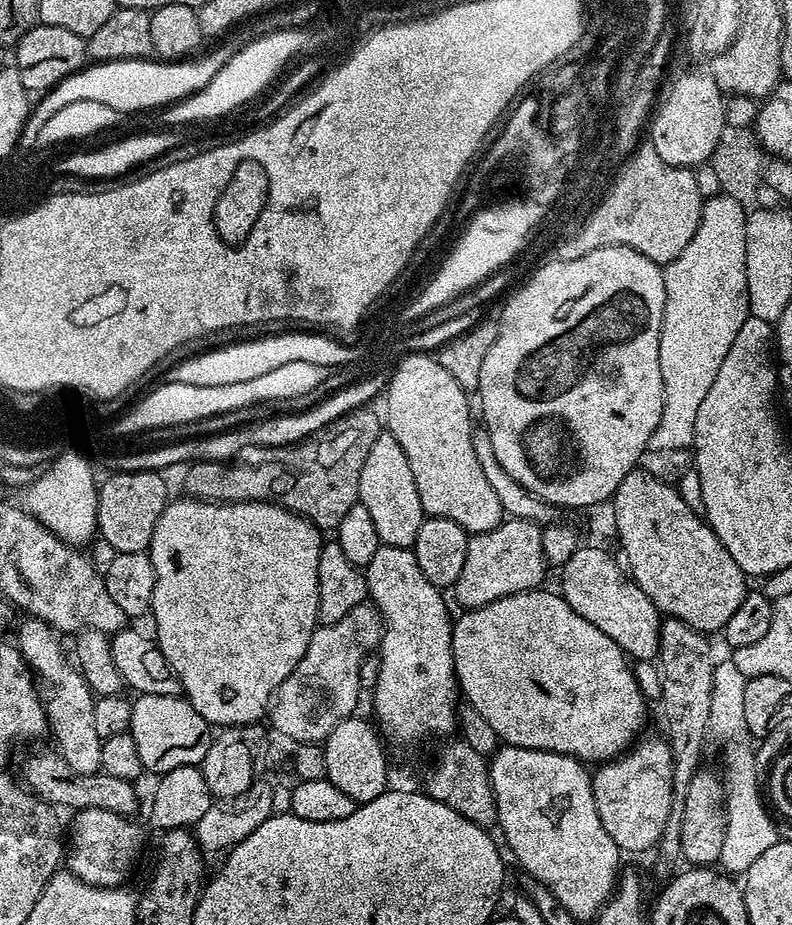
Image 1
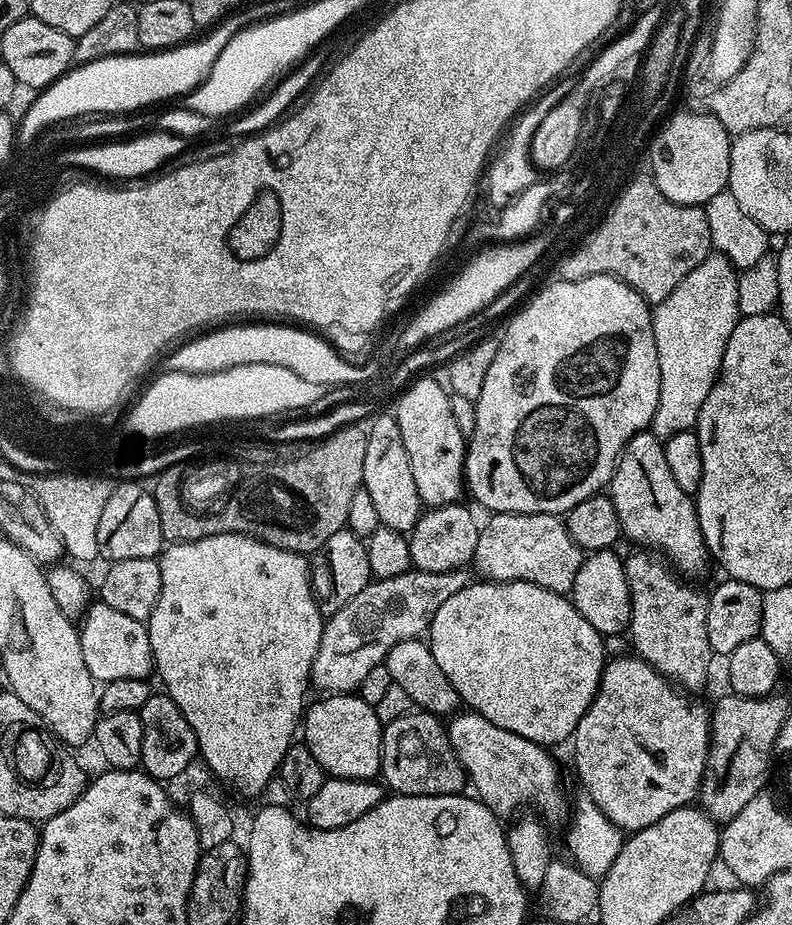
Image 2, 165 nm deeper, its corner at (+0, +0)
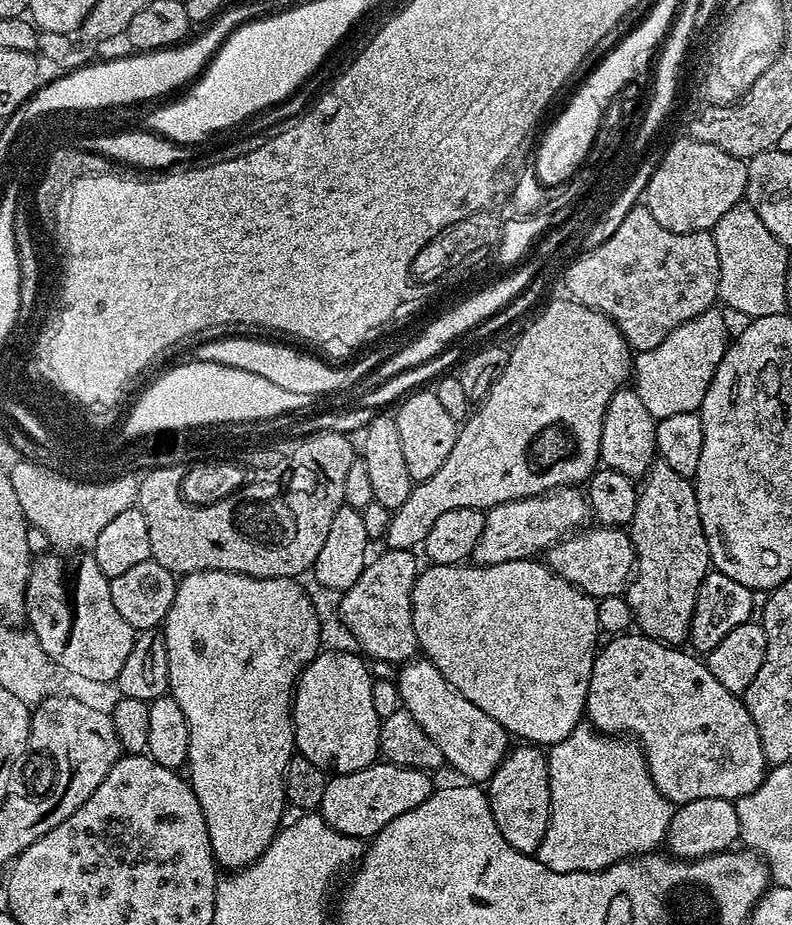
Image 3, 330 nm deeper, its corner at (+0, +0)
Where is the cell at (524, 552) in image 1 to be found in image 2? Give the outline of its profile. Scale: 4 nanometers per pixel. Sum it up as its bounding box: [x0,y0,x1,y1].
[474,512,585,594]

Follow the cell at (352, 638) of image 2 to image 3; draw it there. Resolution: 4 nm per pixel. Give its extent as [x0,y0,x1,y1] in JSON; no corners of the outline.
[471,486,589,566]

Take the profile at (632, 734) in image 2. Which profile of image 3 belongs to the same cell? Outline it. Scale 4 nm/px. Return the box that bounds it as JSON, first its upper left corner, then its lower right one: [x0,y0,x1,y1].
[586,630,766,806]

